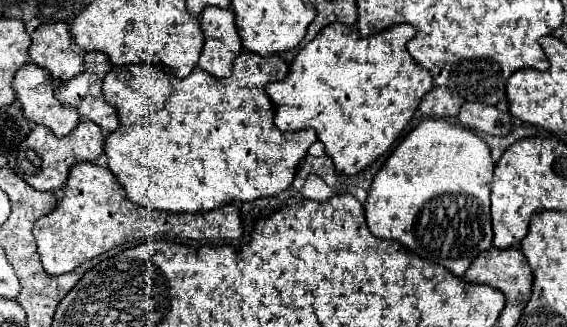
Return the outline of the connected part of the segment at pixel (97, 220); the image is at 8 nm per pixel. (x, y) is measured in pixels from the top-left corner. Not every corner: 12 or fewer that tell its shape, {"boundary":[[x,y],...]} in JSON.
{"boundary":[[90,161],[32,229],[62,275],[136,239],[238,239],[238,207],[170,213],[132,203]]}

